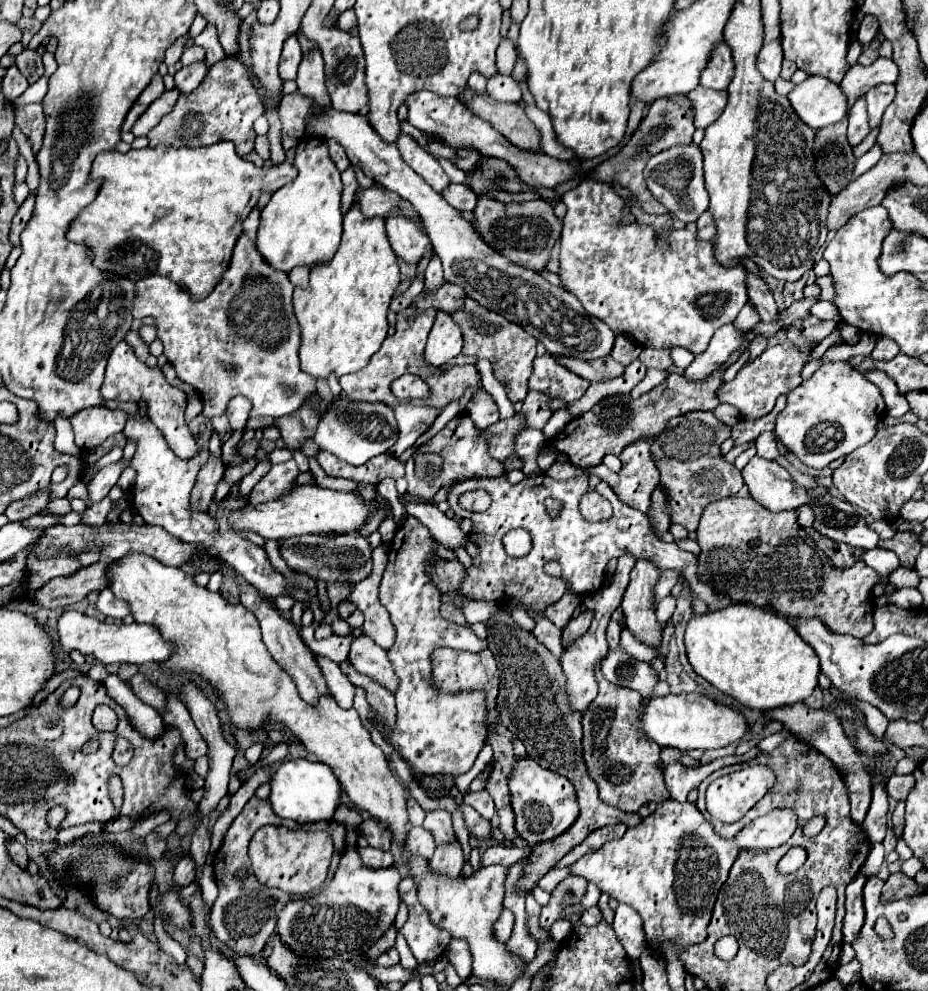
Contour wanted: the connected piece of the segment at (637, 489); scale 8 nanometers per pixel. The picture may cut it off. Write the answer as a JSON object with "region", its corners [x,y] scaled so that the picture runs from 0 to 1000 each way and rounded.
{"region":[[[688,444],[672,452],[672,476],[657,476],[651,468],[634,474],[655,486],[659,494],[668,494],[672,490],[672,498],[664,501],[694,519],[700,515],[700,501],[711,484],[700,450],[703,444]]]}

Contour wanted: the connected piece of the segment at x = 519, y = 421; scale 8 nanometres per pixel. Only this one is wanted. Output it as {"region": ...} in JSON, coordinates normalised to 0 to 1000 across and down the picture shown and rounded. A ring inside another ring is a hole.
{"region":[[[556,418],[556,420],[547,422],[547,424],[534,426],[526,434],[517,434],[515,440],[526,446],[526,458],[532,464],[543,466],[554,456],[554,440],[563,432],[565,432],[565,422],[560,418]]]}

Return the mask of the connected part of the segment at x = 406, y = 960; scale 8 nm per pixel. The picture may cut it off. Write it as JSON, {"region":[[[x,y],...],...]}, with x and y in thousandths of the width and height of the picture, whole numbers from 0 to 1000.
{"region":[[[432,942],[427,945],[426,957],[429,959],[432,975],[441,980],[447,980],[450,972],[443,962],[435,945]]]}

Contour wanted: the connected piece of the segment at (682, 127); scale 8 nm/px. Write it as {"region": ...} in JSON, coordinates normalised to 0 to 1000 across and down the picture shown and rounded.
{"region":[[[728,97],[728,99],[722,99],[722,101],[718,101],[718,99],[707,101],[703,107],[698,107],[692,125],[688,127],[683,137],[677,141],[677,145],[664,157],[659,157],[659,159],[651,161],[649,165],[644,165],[636,176],[631,176],[631,180],[649,182],[649,184],[655,184],[655,186],[666,184],[668,188],[675,188],[688,200],[694,214],[698,214],[698,216],[718,216],[720,212],[700,198],[696,186],[694,186],[694,180],[692,180],[692,172],[694,172],[696,163],[705,155],[709,155],[713,151],[720,151],[722,147],[737,147],[737,145],[746,143],[746,135],[750,131],[748,125],[746,125],[746,119],[748,119],[748,111],[744,109],[741,99]]]}

